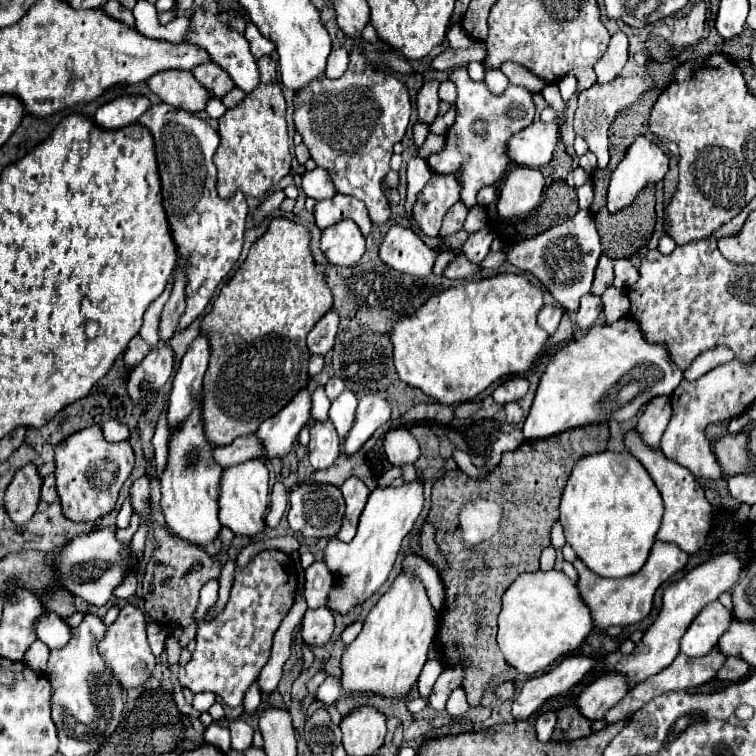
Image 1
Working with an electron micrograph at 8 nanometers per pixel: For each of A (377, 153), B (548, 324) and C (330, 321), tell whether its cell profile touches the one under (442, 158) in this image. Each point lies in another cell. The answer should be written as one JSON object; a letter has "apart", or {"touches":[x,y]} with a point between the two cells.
{"A":"apart","B":"apart","C":"apart"}

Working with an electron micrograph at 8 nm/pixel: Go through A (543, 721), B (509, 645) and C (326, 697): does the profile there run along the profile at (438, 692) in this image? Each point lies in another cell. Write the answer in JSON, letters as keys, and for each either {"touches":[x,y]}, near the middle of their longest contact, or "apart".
{"A":"apart","B":"apart","C":"apart"}

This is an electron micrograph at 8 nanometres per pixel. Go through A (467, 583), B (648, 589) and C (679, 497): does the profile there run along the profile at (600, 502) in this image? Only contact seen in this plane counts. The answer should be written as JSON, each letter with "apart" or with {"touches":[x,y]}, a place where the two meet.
{"A":{"touches":[569,475]},"B":{"touches":[615,577]},"C":{"touches":[653,484]}}

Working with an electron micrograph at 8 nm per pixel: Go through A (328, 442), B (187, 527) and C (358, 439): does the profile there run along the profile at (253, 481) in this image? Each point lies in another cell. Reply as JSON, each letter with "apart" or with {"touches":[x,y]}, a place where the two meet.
{"A":"apart","B":{"touches":[218,499]},"C":"apart"}

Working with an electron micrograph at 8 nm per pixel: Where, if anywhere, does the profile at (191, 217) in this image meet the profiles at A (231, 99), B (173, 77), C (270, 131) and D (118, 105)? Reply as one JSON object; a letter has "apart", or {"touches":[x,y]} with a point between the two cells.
{"A":"apart","B":{"touches":[178,108]},"C":{"touches":[216,173]},"D":{"touches":[144,112]}}

